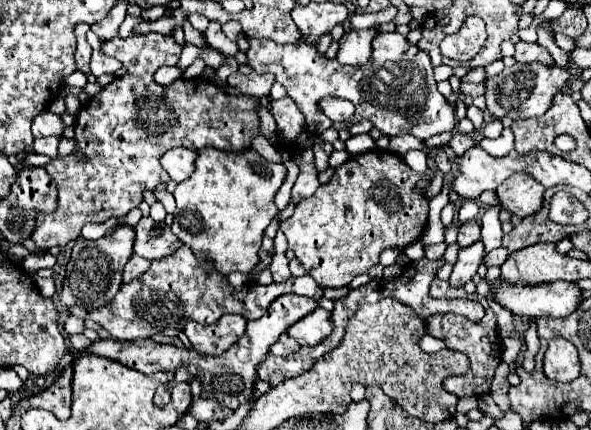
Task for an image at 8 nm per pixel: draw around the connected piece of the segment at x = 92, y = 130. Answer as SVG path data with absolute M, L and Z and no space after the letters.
M171 35L115 37L103 43L101 51L123 61L127 75L103 87L75 117L75 149L85 155L85 163L79 163L77 155L67 155L65 159L53 157L45 167L59 189L59 207L49 215L39 213L33 233L33 241L45 251L75 241L85 223L123 219L133 207L139 207L143 189L165 189L169 175L161 167L159 157L167 149L187 147L199 151L203 147L215 147L221 151L245 151L261 135L255 99L249 97L247 101L245 97L227 95L211 85L211 81L201 79L179 81L169 87L153 81L153 73L161 65L177 65L181 57L181 45Z

